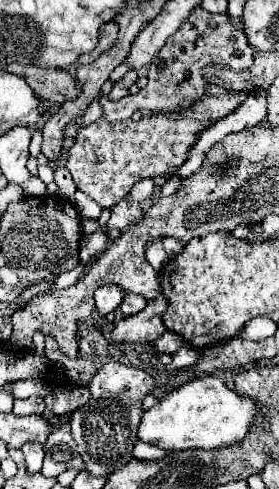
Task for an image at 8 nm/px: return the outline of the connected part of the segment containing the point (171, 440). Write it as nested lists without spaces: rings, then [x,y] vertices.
[[[214,375],[200,377],[180,385],[160,399],[158,405],[144,411],[138,425],[138,439],[144,443],[154,443],[166,451],[218,449],[240,441],[252,429],[256,413],[256,403],[230,391],[222,379]]]

